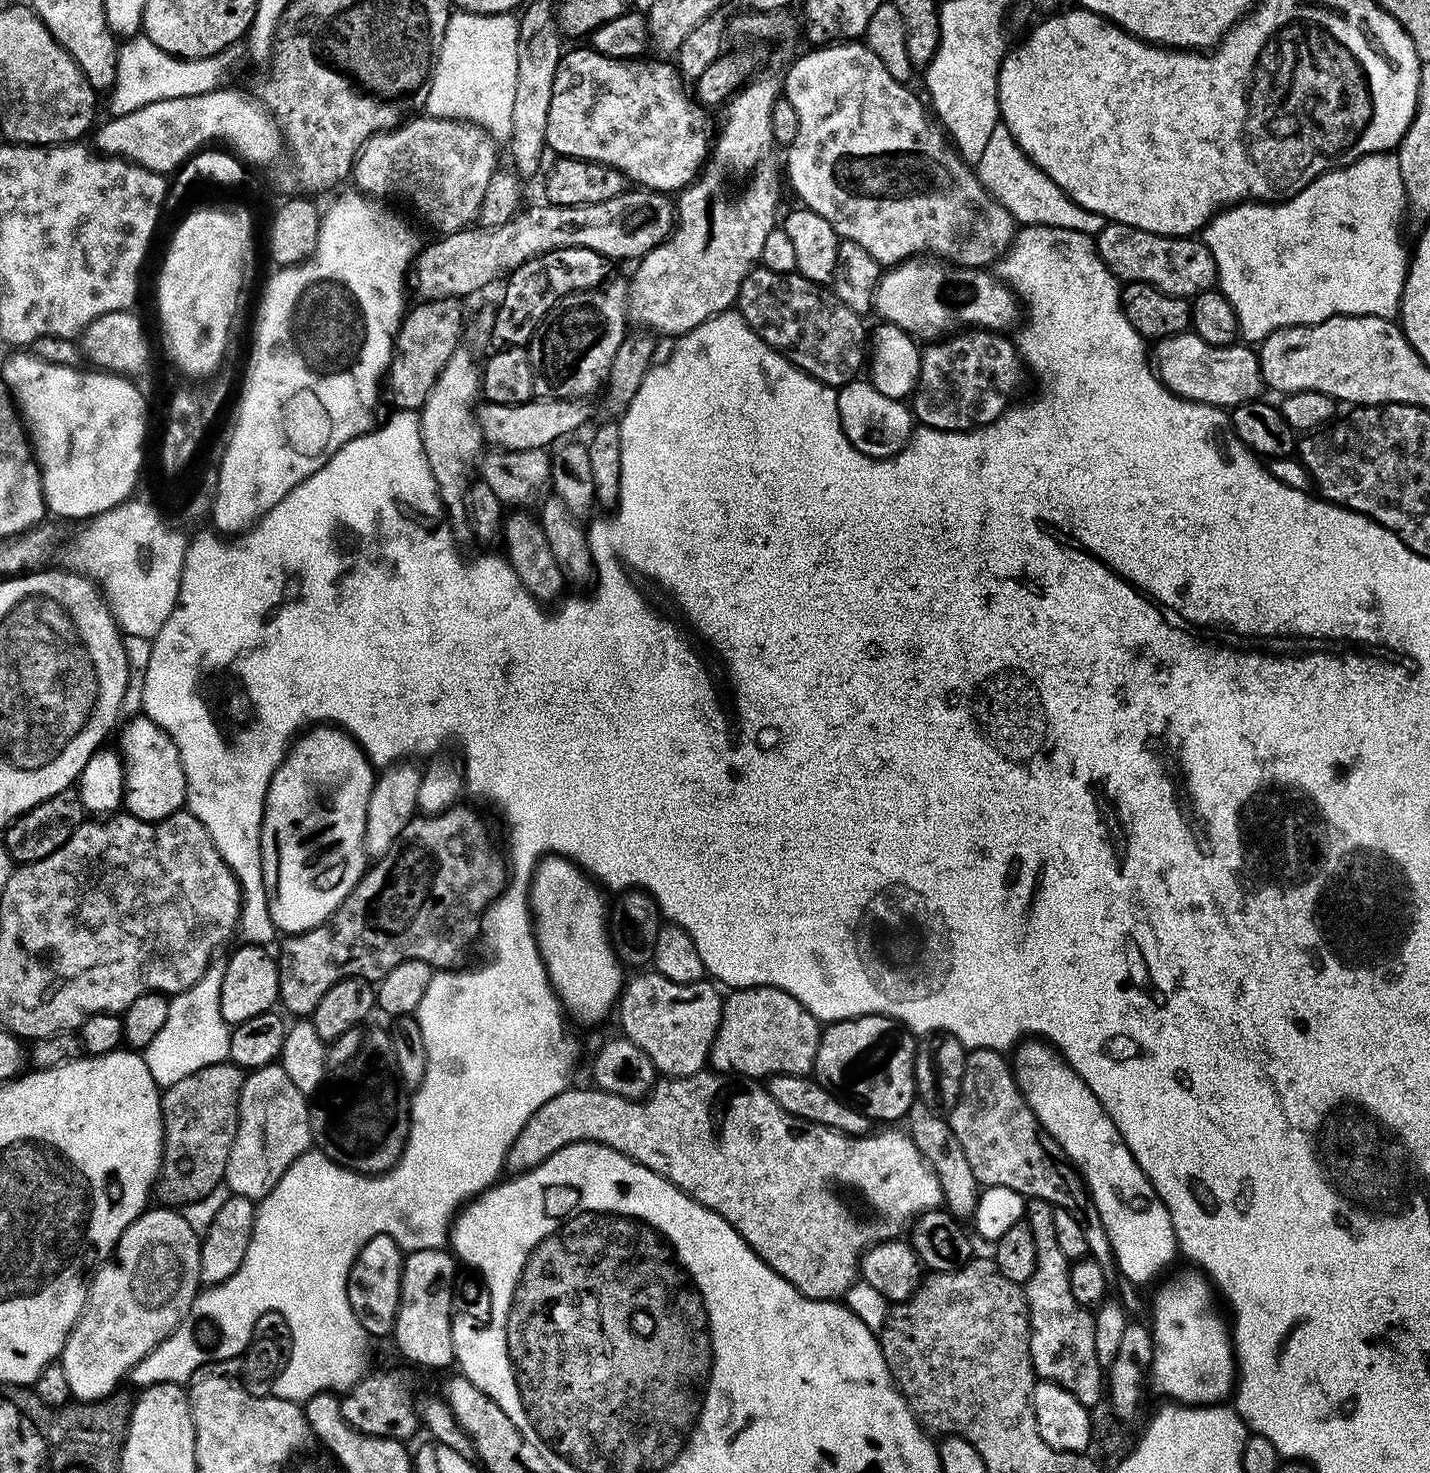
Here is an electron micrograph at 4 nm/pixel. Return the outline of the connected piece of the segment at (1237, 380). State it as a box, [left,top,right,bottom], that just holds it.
[1155,332,1265,410]

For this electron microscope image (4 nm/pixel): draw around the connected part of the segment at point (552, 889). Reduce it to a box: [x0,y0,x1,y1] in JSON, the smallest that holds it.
[530,854,626,1024]

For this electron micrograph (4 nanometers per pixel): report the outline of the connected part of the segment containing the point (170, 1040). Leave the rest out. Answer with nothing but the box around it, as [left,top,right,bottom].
[142,962,230,1090]

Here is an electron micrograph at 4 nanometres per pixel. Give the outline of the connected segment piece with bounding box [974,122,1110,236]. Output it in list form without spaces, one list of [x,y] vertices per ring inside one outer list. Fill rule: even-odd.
[[[1003,122],[994,126],[980,159],[974,165],[974,171],[983,188],[1006,208],[1019,225],[1025,227],[1048,225],[1051,228],[1072,229],[1075,232],[1095,236],[1110,223],[1104,215],[1086,211],[1084,207],[1078,206],[1070,199],[1062,188],[1033,163],[1014,142],[1013,135]]]

